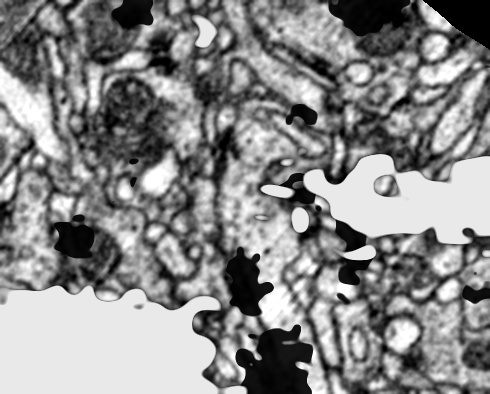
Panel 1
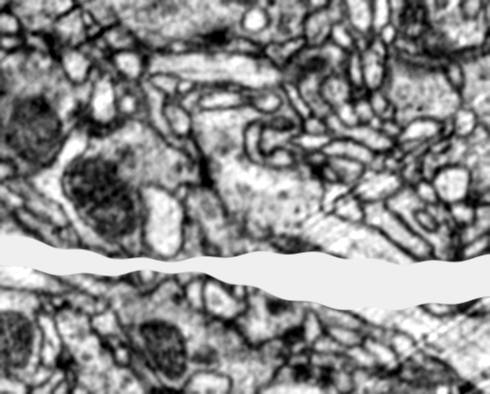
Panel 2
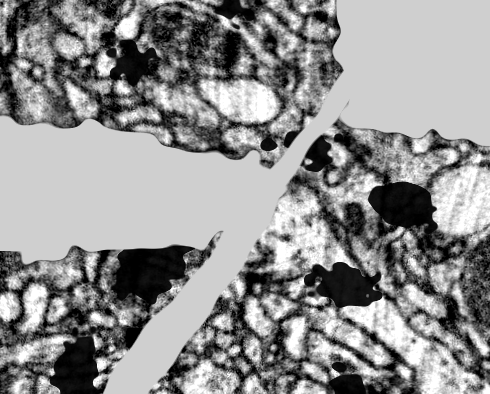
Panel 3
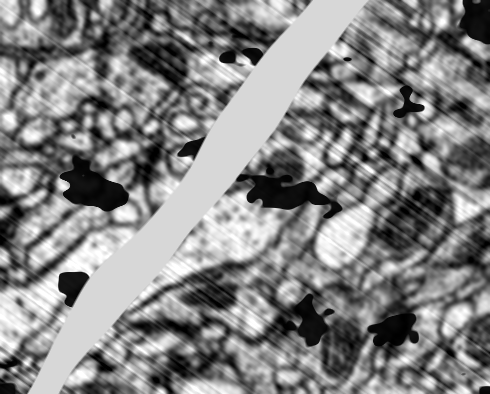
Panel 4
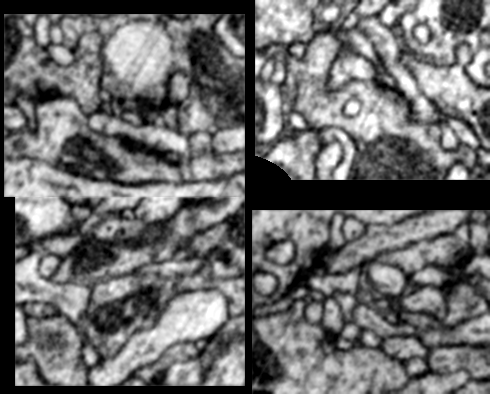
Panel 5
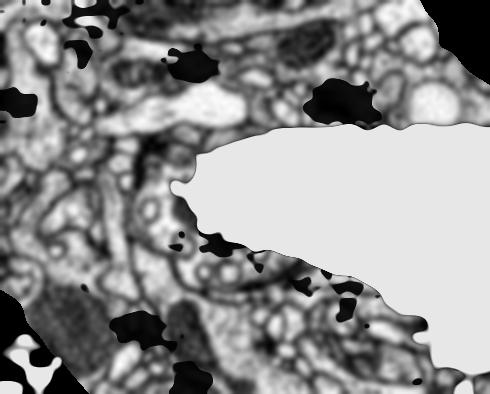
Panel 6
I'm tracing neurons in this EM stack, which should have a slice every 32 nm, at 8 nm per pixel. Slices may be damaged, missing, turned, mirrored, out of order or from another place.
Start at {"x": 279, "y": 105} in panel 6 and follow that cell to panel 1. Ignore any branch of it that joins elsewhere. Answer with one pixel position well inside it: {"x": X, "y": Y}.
{"x": 169, "y": 250}

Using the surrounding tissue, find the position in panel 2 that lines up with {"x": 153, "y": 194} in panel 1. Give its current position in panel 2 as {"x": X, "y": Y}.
{"x": 171, "y": 248}

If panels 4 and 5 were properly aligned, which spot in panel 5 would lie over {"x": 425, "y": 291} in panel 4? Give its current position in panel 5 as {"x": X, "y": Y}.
{"x": 149, "y": 233}

